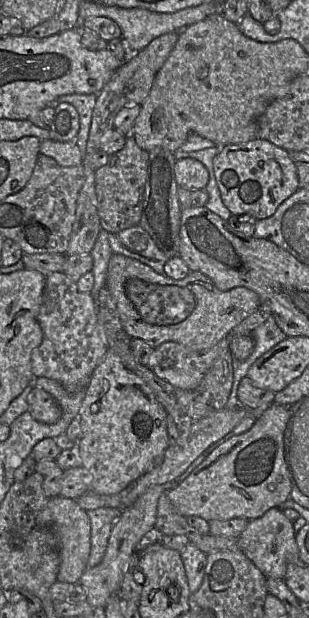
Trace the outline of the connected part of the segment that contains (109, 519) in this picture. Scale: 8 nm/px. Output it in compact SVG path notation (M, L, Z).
M110 507L87 511L91 525L91 550L86 569L94 567L102 561L112 528L120 513L121 509Z

